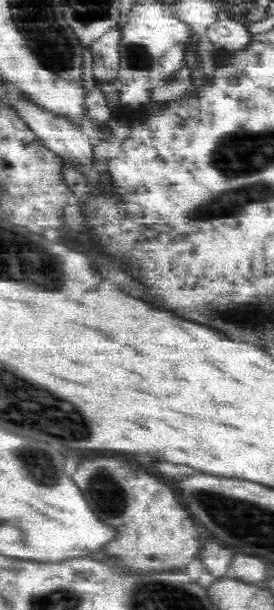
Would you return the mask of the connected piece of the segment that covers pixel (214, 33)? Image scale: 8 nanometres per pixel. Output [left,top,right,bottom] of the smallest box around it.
[204,18,250,50]

